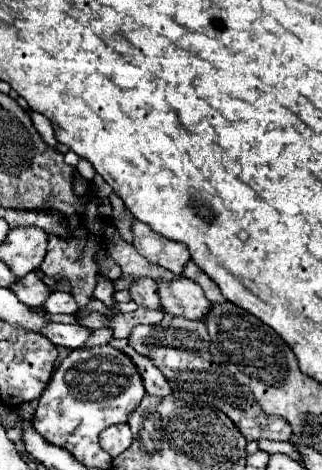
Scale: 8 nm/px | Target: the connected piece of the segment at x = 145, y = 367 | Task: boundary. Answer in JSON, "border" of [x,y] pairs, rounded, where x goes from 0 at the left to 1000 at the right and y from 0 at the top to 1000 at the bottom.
{"border":[[[398,736],[379,749],[398,753],[398,762],[429,783],[441,817],[447,817],[447,830],[460,838],[478,838],[478,843],[522,843],[522,838],[534,838],[522,813],[509,809],[503,791],[472,774],[472,766],[453,766],[453,757],[435,757],[429,749],[410,749],[410,740],[398,740]]]}

